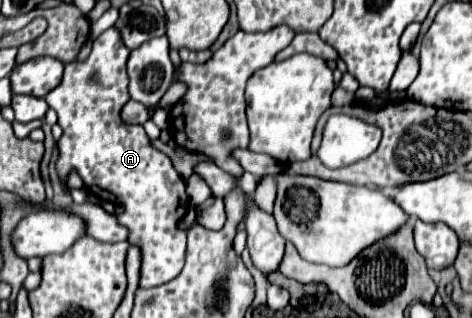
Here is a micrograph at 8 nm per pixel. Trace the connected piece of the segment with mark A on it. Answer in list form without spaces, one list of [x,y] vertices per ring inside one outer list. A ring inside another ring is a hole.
[[[113,27],[101,33],[93,41],[91,55],[85,61],[75,61],[65,65],[63,81],[55,87],[47,97],[47,105],[55,109],[59,117],[59,125],[63,129],[61,139],[57,141],[59,159],[57,171],[63,181],[67,181],[67,173],[75,169],[85,187],[101,201],[111,201],[115,205],[123,205],[125,211],[119,215],[121,225],[129,227],[129,243],[137,243],[143,251],[143,265],[141,265],[141,287],[159,287],[181,273],[185,263],[185,249],[187,249],[187,233],[177,229],[177,223],[185,217],[189,207],[189,195],[185,193],[185,181],[173,169],[171,159],[155,149],[143,131],[141,125],[127,125],[121,121],[121,109],[129,101],[129,77],[127,77],[127,59],[129,49],[125,47],[121,33]]]

